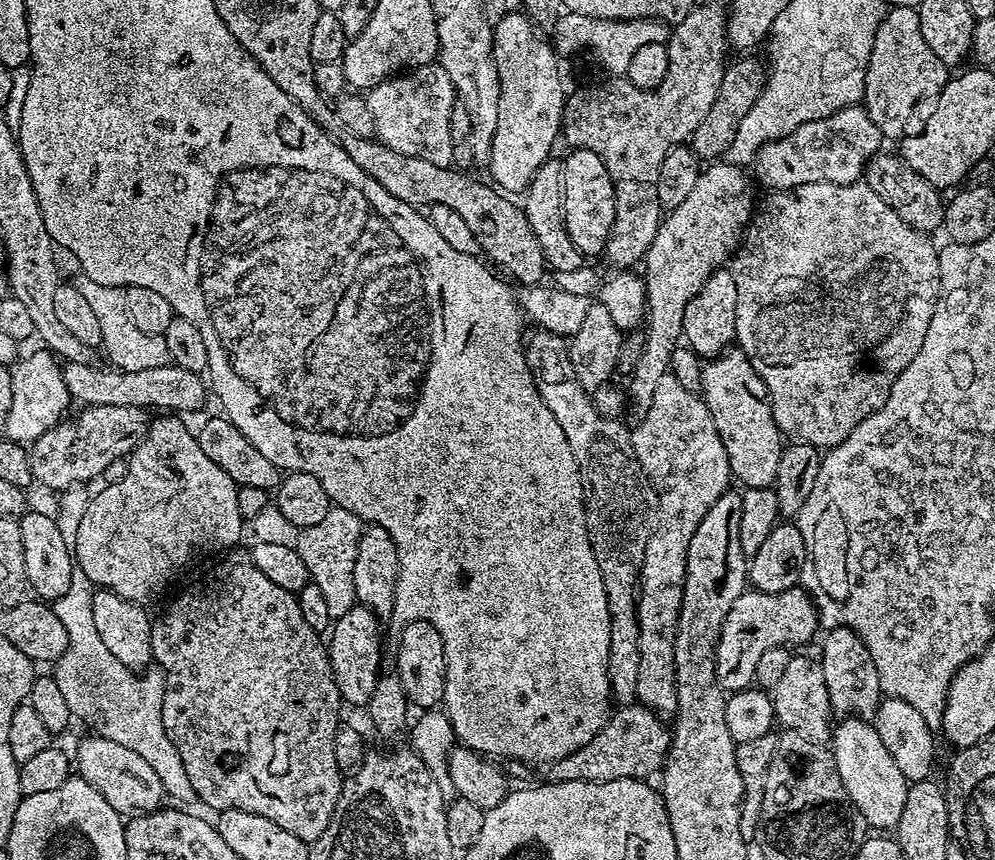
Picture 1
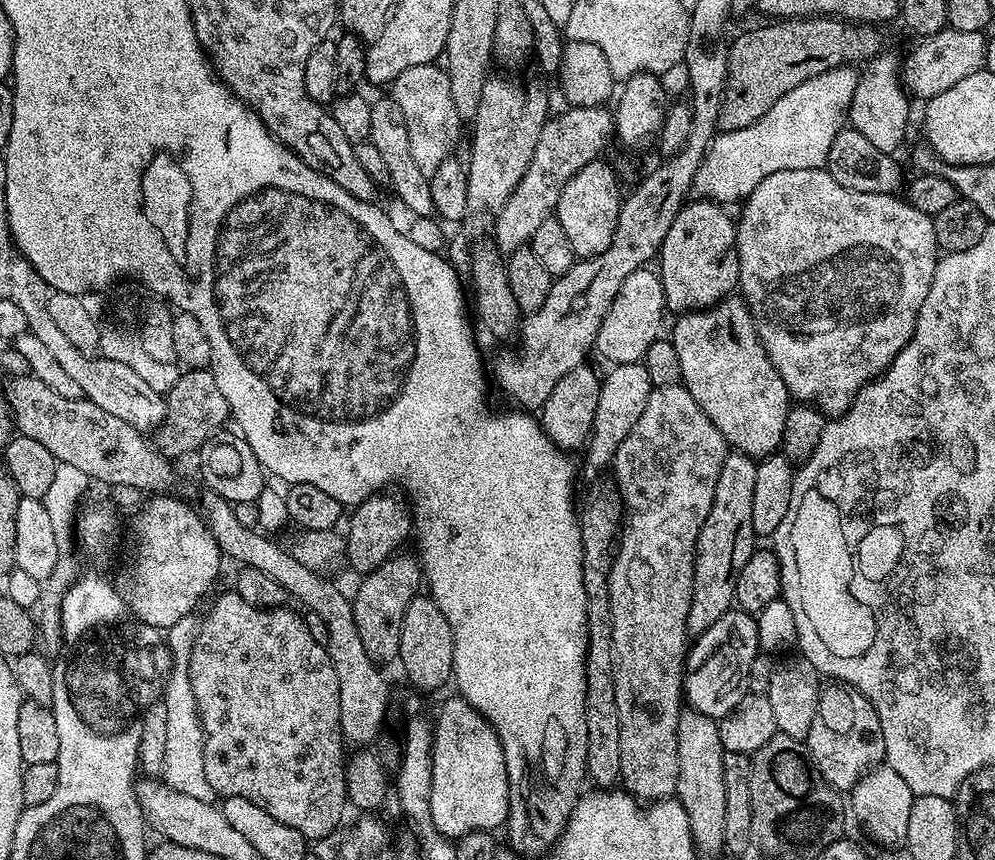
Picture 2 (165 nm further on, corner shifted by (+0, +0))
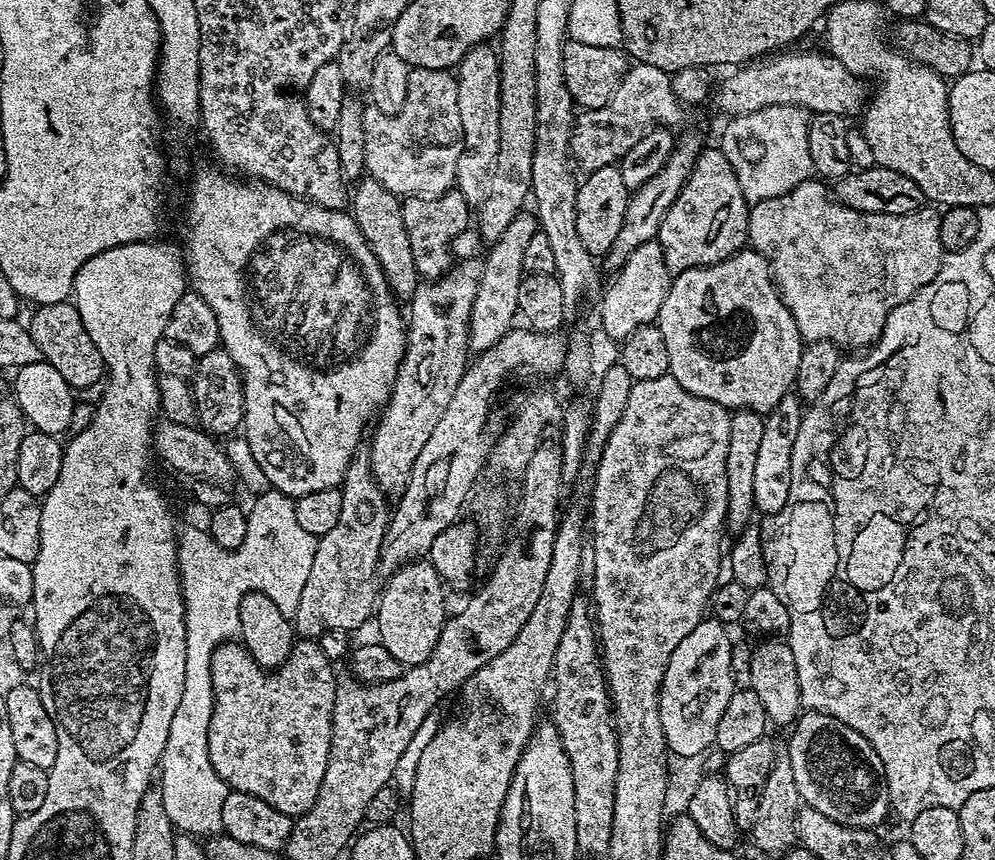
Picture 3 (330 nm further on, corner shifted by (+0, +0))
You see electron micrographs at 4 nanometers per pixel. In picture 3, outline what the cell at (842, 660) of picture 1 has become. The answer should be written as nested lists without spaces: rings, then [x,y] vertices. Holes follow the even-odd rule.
[[[801,711],[791,732],[786,754],[790,758],[790,766],[794,766],[794,782],[798,782],[801,801],[807,807],[818,810],[818,814],[826,814],[826,818],[847,828],[879,829],[879,824],[890,815],[890,801],[884,783],[882,758],[874,754],[874,746],[870,746],[858,730],[825,712]]]

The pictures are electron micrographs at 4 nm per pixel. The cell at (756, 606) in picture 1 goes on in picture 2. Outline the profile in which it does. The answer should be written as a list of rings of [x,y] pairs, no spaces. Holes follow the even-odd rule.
[[[729,610],[725,616],[718,618],[712,626],[707,628],[701,636],[695,637],[694,643],[689,647],[684,661],[684,687],[683,695],[690,703],[691,711],[701,712],[703,716],[719,718],[725,716],[744,697],[748,667],[750,662],[758,655],[760,643],[756,633],[756,621],[749,613],[739,610]]]

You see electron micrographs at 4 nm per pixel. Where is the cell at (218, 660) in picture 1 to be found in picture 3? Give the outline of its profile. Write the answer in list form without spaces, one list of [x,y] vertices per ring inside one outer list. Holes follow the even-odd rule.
[[[300,638],[295,641],[289,656],[283,665],[275,670],[263,668],[250,655],[247,648],[240,642],[225,642],[220,644],[212,655],[210,674],[212,675],[212,693],[214,694],[214,706],[210,714],[210,730],[208,731],[208,753],[210,754],[210,766],[222,778],[229,789],[234,792],[254,794],[254,798],[262,798],[262,802],[270,802],[274,810],[282,810],[282,814],[290,817],[301,816],[306,810],[310,810],[316,804],[318,790],[322,786],[322,778],[326,778],[326,766],[330,758],[330,742],[332,741],[332,711],[334,710],[334,694],[336,693],[337,673],[332,673],[333,661],[322,654],[319,643],[312,638]]]

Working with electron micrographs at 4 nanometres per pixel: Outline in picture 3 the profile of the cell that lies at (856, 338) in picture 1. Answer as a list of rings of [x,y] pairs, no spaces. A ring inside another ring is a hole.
[[[816,178],[803,180],[798,186],[787,192],[785,196],[778,198],[766,198],[751,205],[748,210],[748,244],[751,251],[762,254],[768,261],[770,279],[778,289],[778,295],[784,301],[784,305],[790,310],[794,322],[800,331],[800,339],[804,342],[811,340],[825,340],[834,342],[841,350],[847,348],[864,348],[867,344],[875,345],[879,341],[882,330],[886,326],[886,318],[902,302],[906,302],[922,286],[926,286],[938,274],[940,264],[946,255],[940,237],[940,218],[931,207],[919,208],[914,214],[870,214],[859,212],[850,206],[840,203],[835,199],[827,183]]]

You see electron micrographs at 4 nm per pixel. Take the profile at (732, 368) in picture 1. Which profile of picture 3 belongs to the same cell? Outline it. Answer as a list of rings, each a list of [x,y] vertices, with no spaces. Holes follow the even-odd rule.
[[[741,250],[736,255],[731,256],[729,260],[711,264],[705,268],[691,268],[690,270],[679,273],[667,285],[667,292],[658,317],[658,327],[662,338],[666,342],[666,354],[668,355],[668,370],[670,375],[687,392],[694,394],[698,398],[706,398],[710,402],[720,404],[729,410],[743,410],[746,412],[767,414],[774,410],[774,406],[778,406],[778,402],[782,402],[784,396],[789,395],[790,389],[796,383],[796,371],[798,370],[800,350],[802,347],[800,331],[790,314],[790,310],[784,305],[784,301],[780,299],[777,289],[770,279],[768,261],[764,259],[762,254],[751,250]]]

